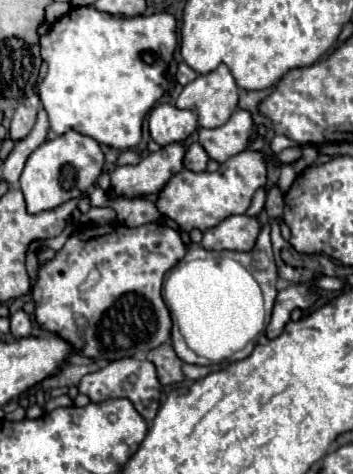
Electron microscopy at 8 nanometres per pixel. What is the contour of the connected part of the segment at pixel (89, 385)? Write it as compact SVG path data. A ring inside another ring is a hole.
M123 358L117 362L109 362L101 370L83 376L79 382L79 392L87 394L91 398L91 402L103 402L107 398L121 398L121 396L129 398L135 404L135 408L143 414L143 418L151 422L159 410L161 384L159 384L153 362L139 360L139 358Z

